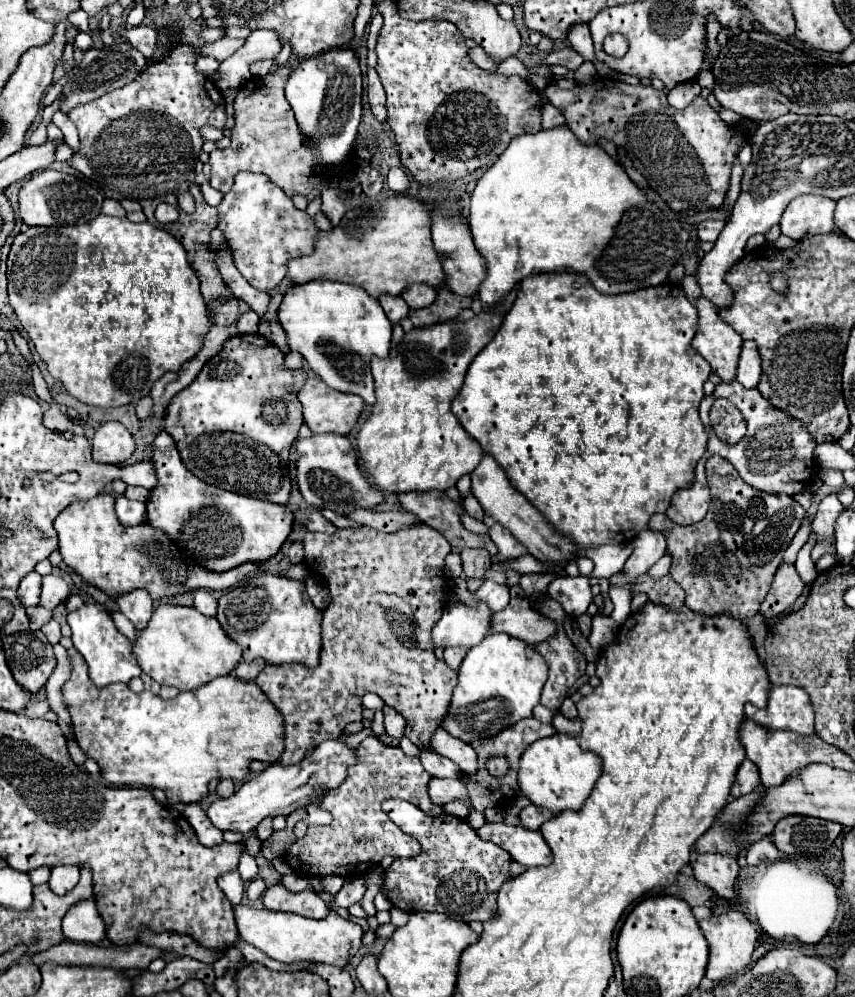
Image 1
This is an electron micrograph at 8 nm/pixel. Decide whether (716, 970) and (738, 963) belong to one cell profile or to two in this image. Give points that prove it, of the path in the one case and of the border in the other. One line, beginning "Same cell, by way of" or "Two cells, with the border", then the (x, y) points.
Same cell, by way of (726, 962)

